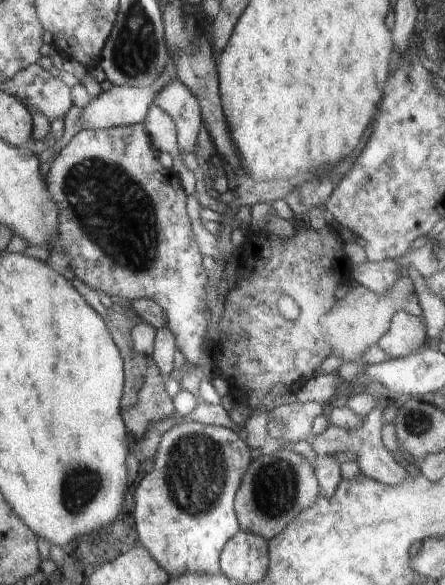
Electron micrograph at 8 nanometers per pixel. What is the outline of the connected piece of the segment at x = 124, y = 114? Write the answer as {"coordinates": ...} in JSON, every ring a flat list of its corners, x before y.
{"coordinates":[[167,63,167,68,161,75,147,87,137,87,130,85,114,85,110,90,100,93,86,108,84,118,81,121,88,122,92,129,111,129,119,126,132,126,144,123,148,109,152,106,158,91,163,89,170,79,174,78,174,68,171,63]]}

